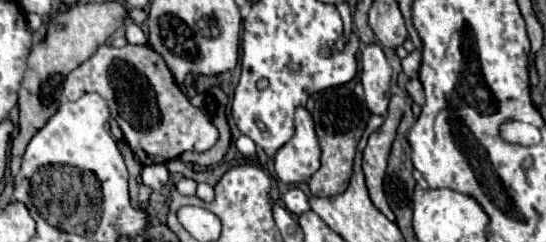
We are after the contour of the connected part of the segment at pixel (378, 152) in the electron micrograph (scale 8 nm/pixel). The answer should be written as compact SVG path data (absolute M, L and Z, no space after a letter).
M393 100L389 114L387 114L387 120L383 122L383 126L379 130L375 130L369 136L367 148L363 152L363 172L365 172L369 196L371 196L373 204L389 220L395 220L395 214L391 212L391 208L387 204L387 198L383 192L383 178L385 178L385 168L387 168L387 156L389 156L391 144L395 140L395 130L399 126L401 116L403 116L403 108L401 108L399 100Z

